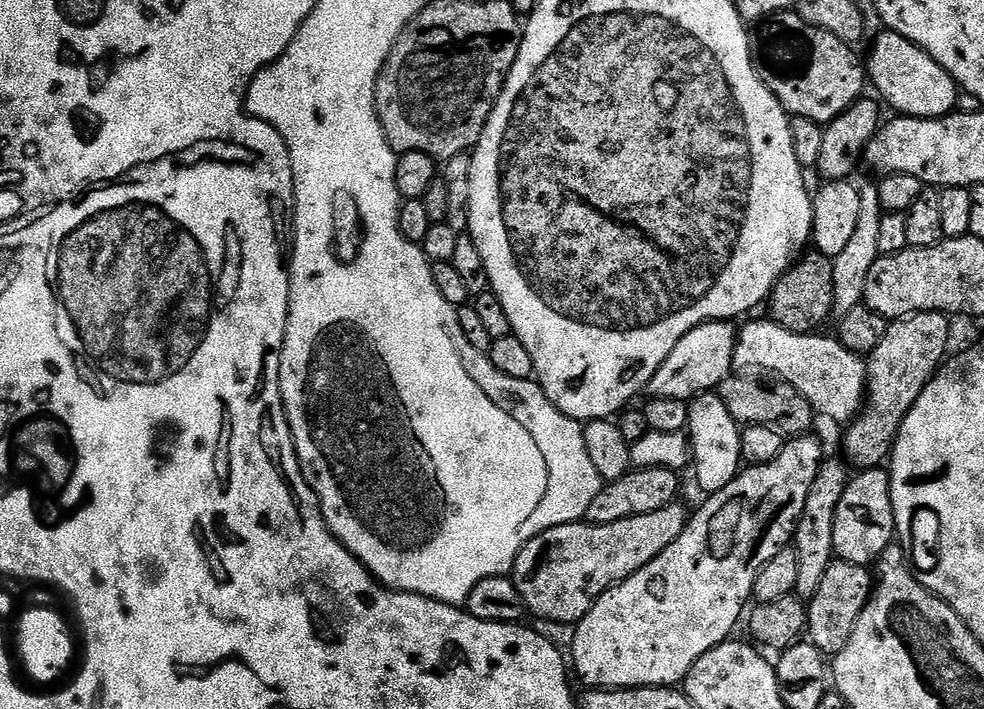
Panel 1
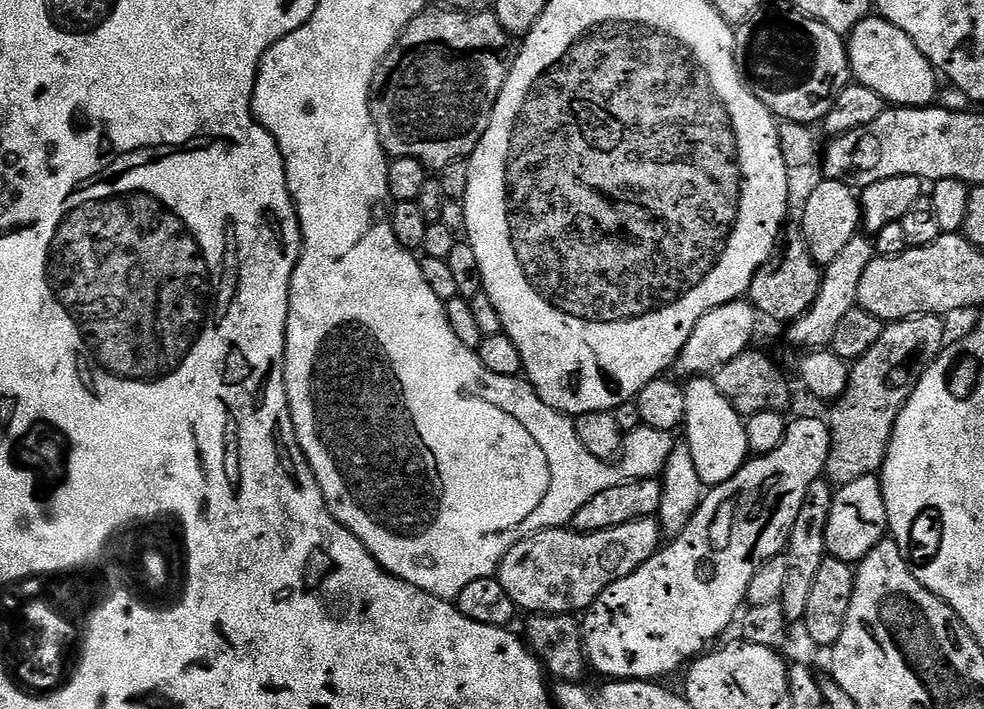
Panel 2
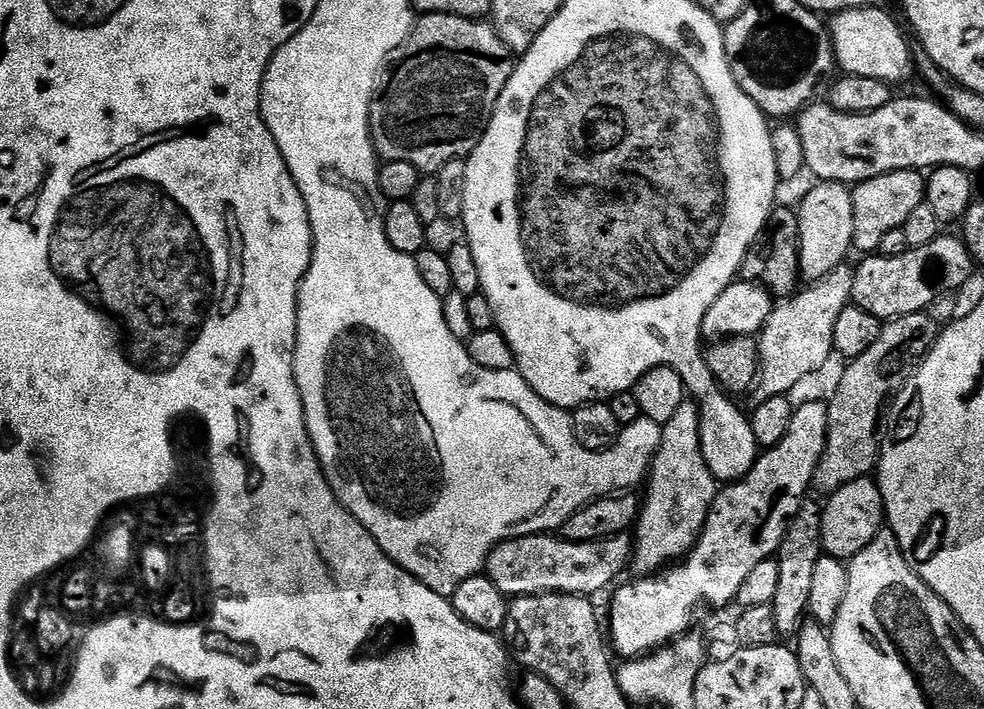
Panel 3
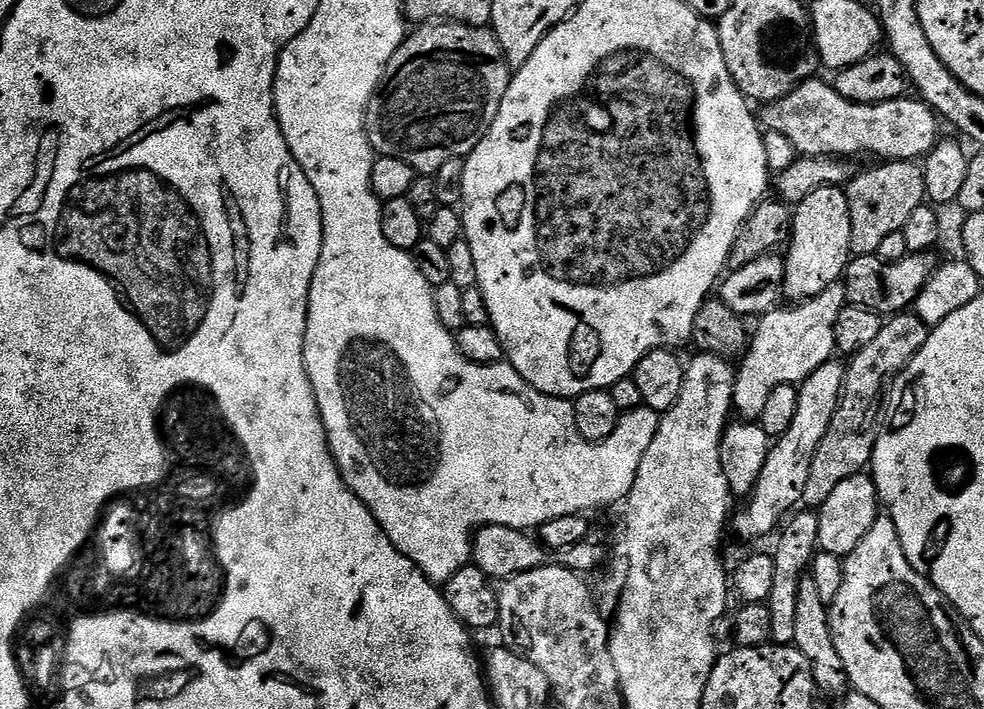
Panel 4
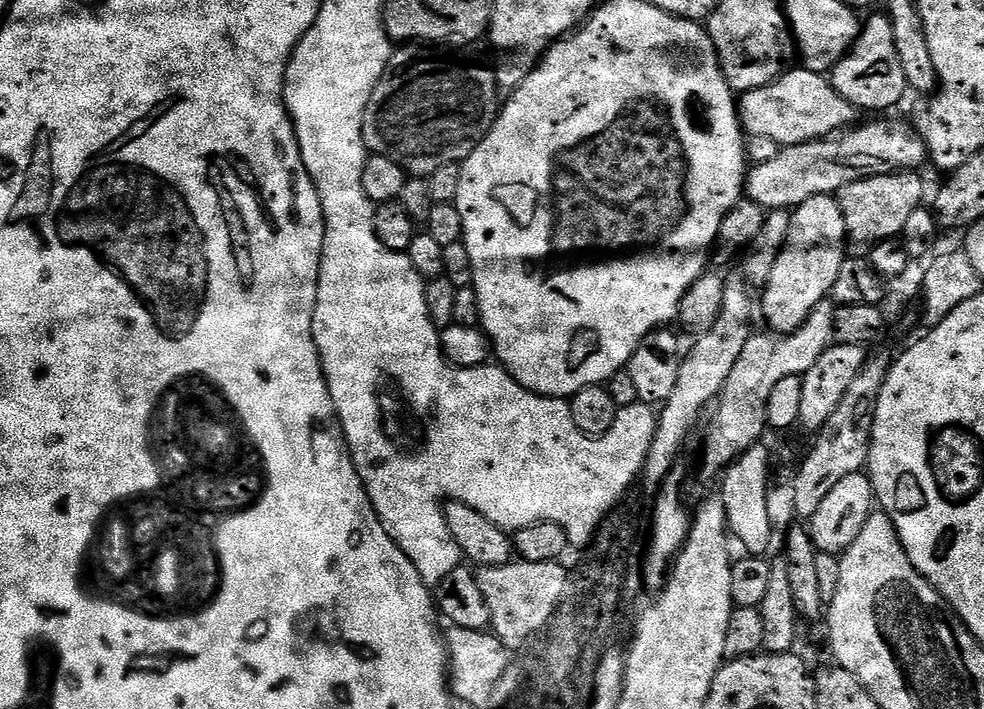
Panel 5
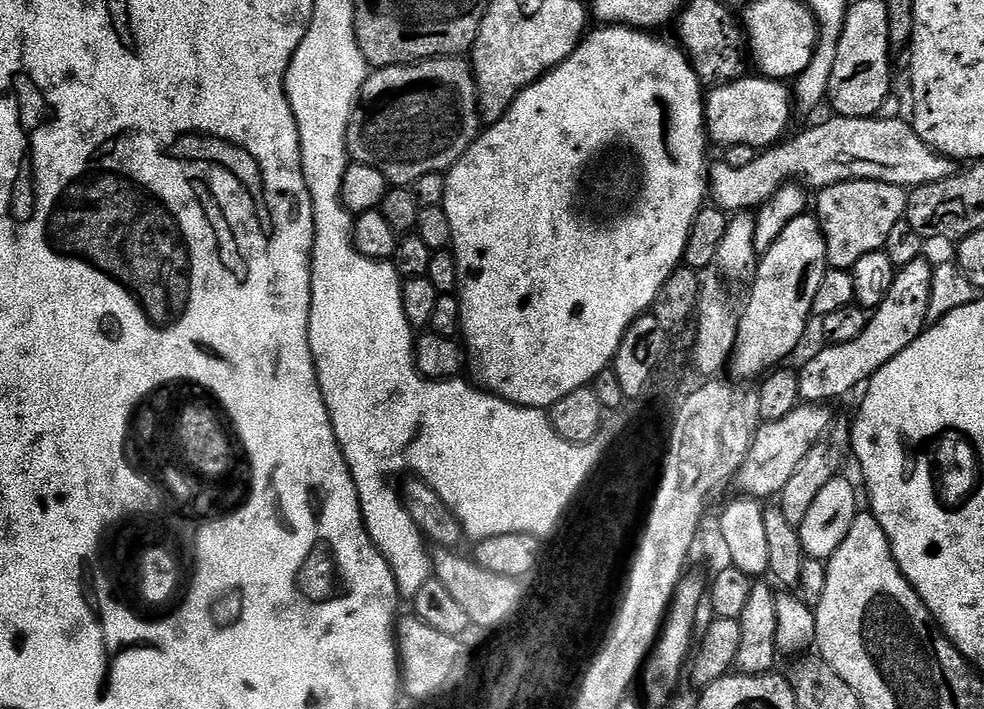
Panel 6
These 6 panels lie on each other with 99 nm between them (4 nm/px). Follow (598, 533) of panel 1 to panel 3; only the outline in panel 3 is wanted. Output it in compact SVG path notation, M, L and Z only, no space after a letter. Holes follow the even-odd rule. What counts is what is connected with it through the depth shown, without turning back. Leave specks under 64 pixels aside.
M556 534L519 536L496 545L488 556L486 575L509 598L537 596L547 592L592 598L607 584L615 585L621 579L619 576L624 568L626 572L629 567L633 547L633 537L628 534L594 542L574 542Z

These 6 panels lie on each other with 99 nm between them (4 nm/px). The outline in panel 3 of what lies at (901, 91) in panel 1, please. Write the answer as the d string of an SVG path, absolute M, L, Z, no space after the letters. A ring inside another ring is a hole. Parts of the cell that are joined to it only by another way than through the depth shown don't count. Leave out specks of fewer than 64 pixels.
M879 6L870 8L851 8L837 12L830 20L832 49L841 73L862 78L874 78L883 84L897 86L914 72L912 48L904 37L896 20Z

